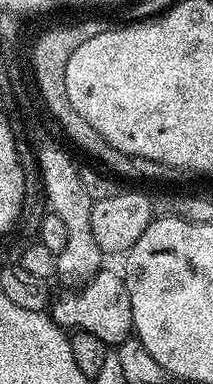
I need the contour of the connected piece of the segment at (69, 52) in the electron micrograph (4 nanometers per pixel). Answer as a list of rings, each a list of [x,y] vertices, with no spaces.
[[[96,23],[78,26],[76,29],[69,24],[63,24],[59,31],[44,38],[40,44],[40,50],[35,53],[36,64],[32,69],[33,73],[40,75],[40,79],[36,81],[40,91],[40,101],[43,108],[45,107],[52,113],[53,120],[64,129],[65,136],[78,149],[85,150],[90,157],[97,158],[104,166],[109,166],[108,170],[113,175],[119,176],[121,179],[132,178],[135,174],[140,178],[160,178],[166,174],[166,167],[145,158],[137,158],[134,161],[128,154],[123,154],[121,150],[114,148],[101,134],[94,132],[94,127],[83,116],[78,116],[78,108],[74,108],[74,104],[70,104],[70,96],[66,96],[66,64],[70,60],[70,56],[74,56],[74,48],[78,48],[78,44],[86,44],[86,40],[90,40],[90,36],[98,36],[102,31],[102,26],[96,25]]]

